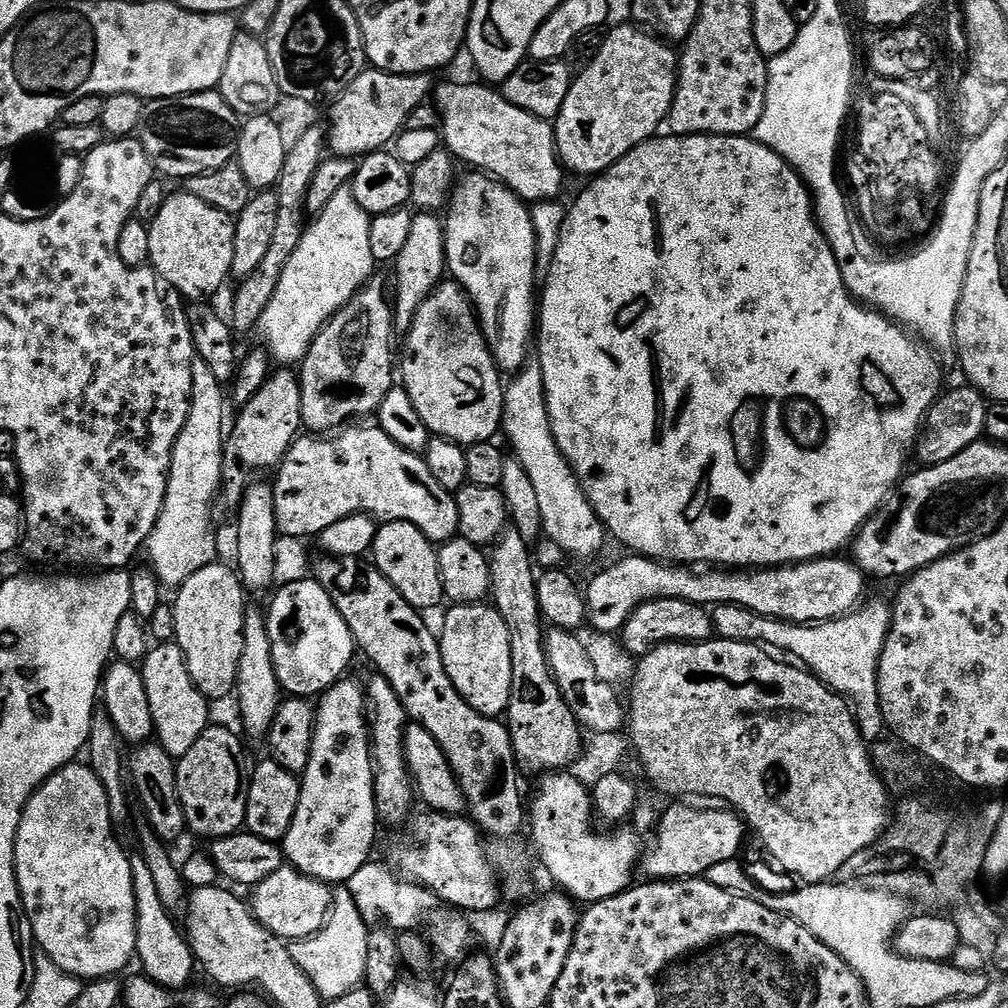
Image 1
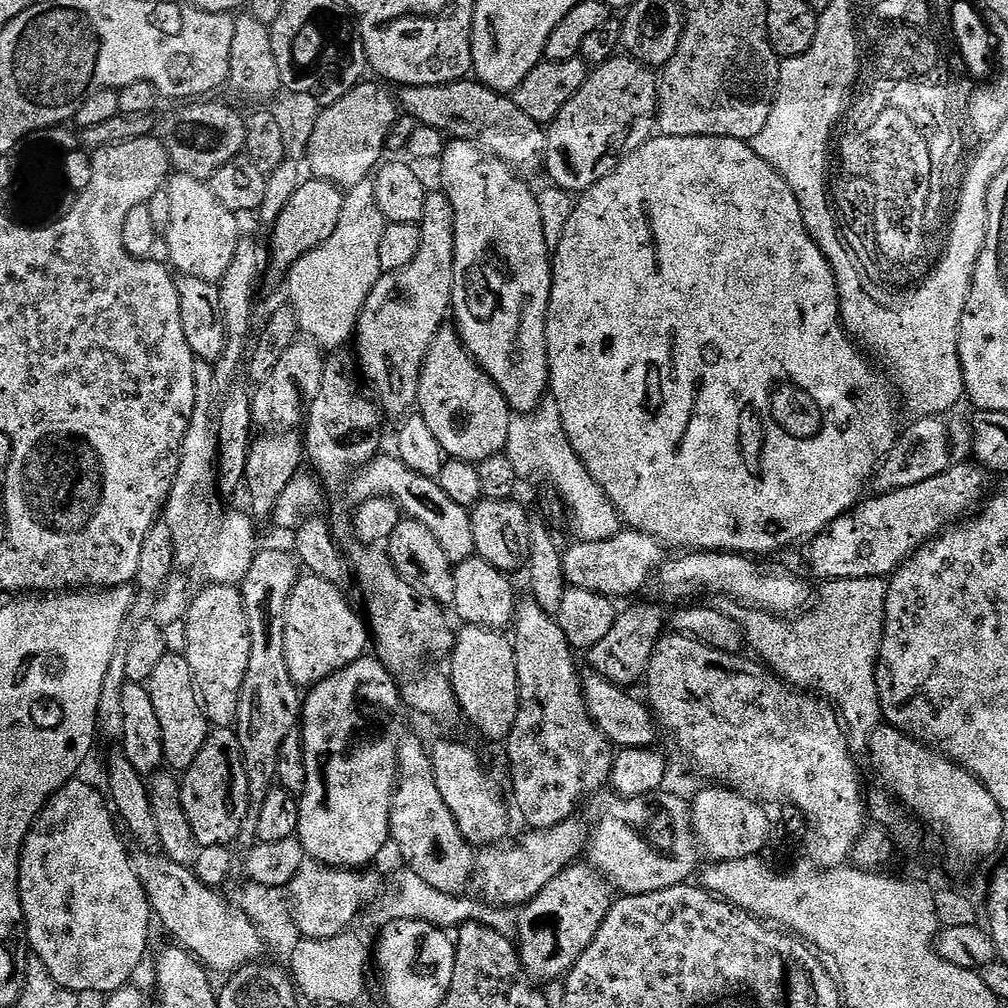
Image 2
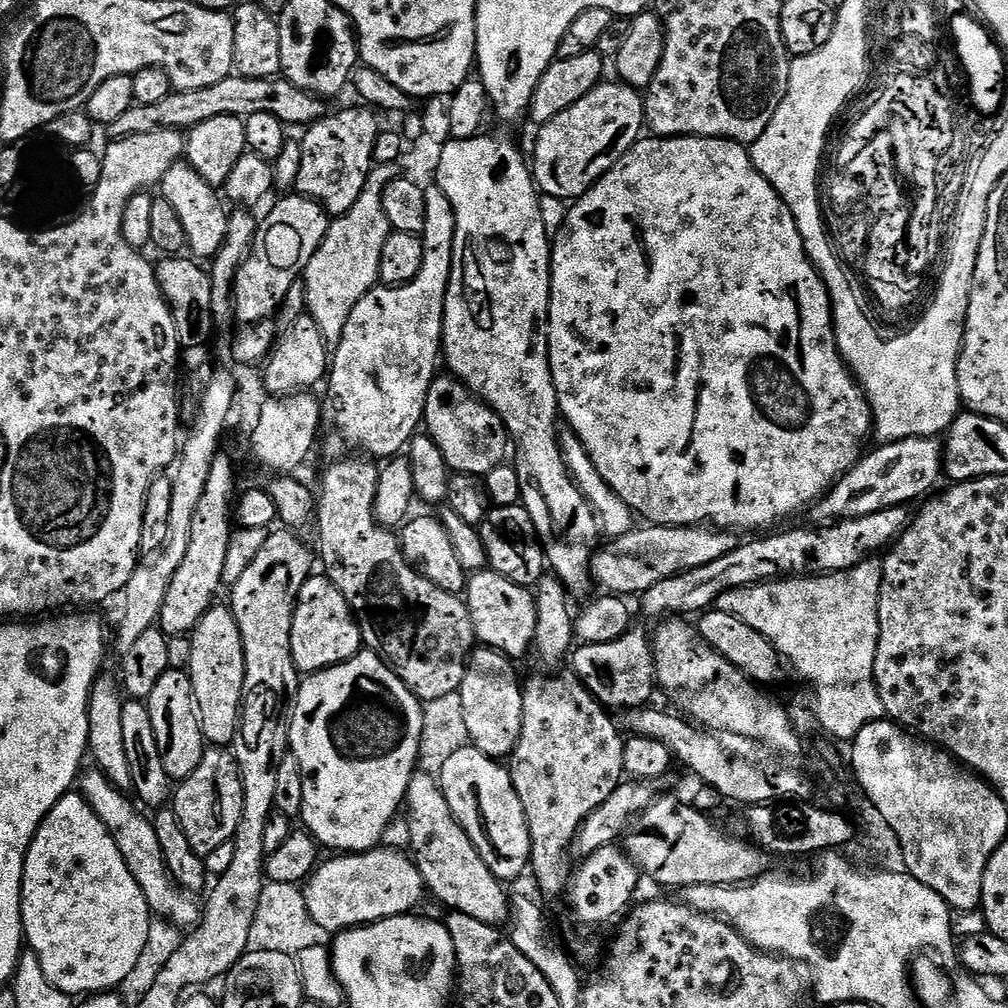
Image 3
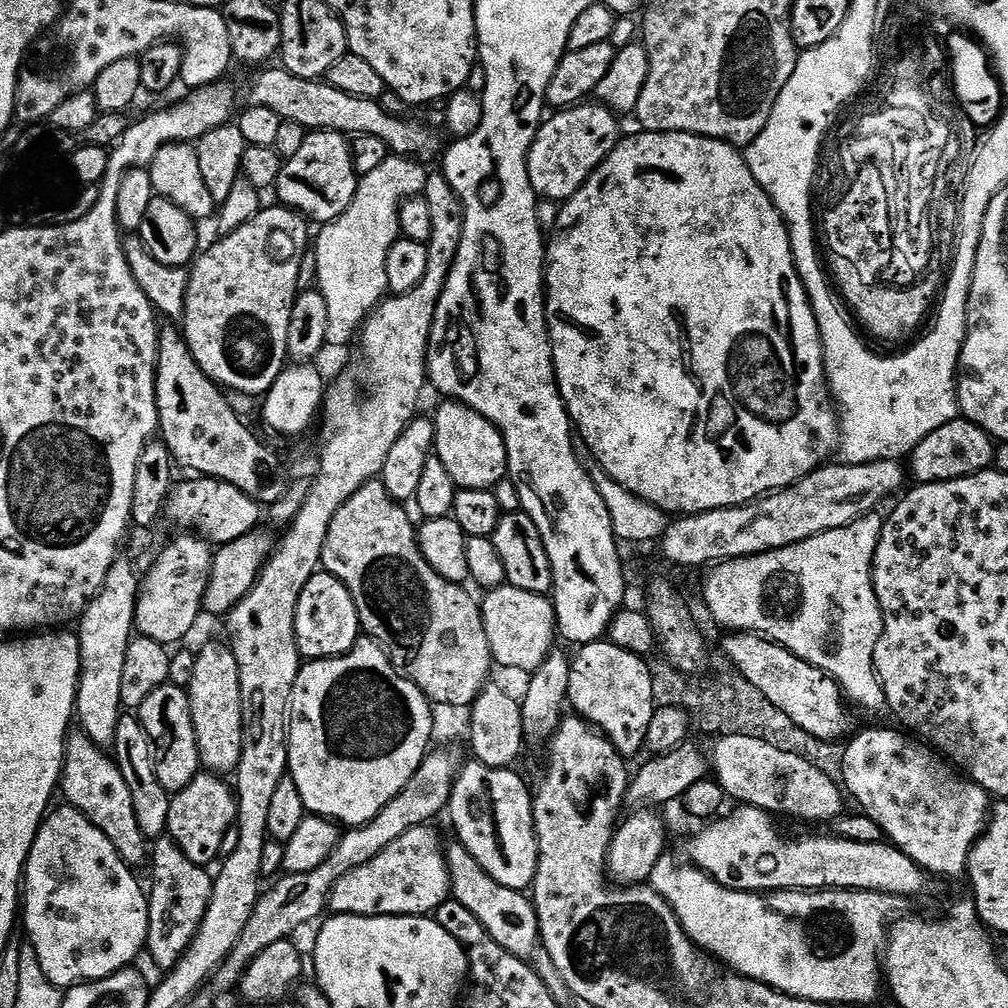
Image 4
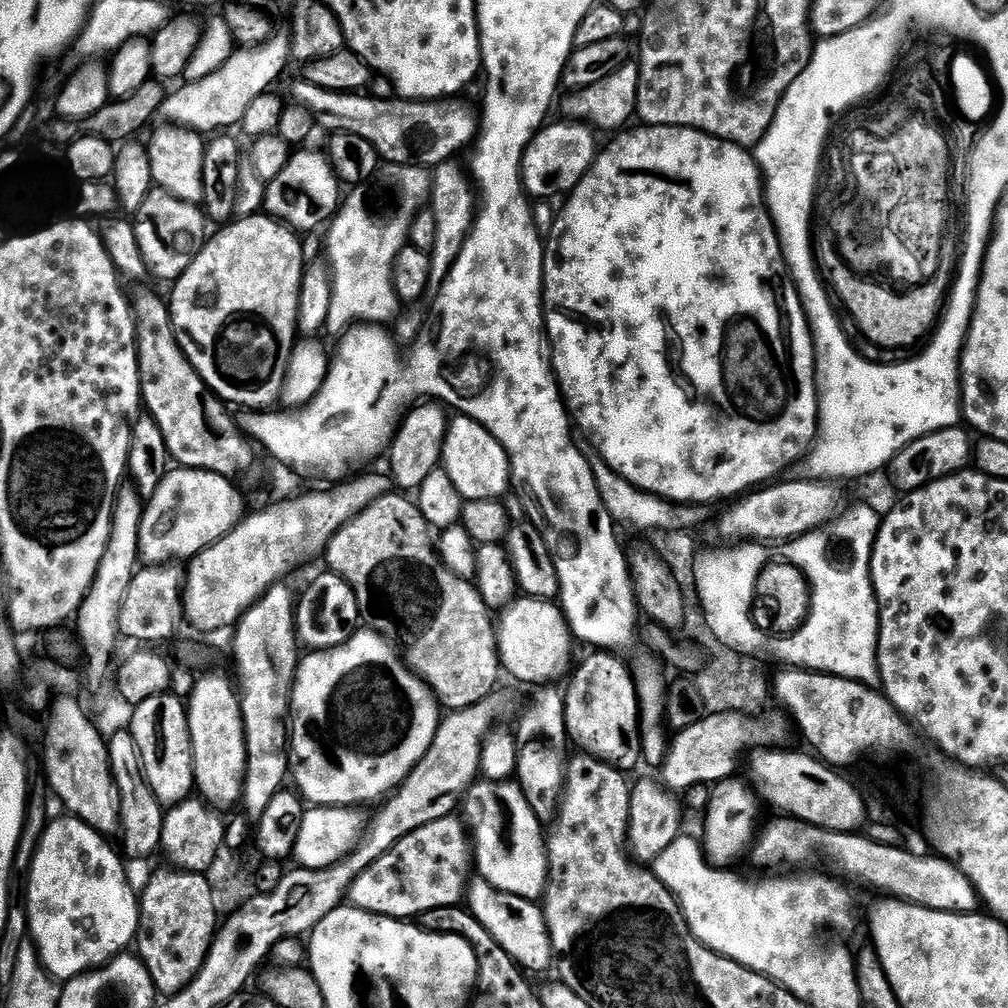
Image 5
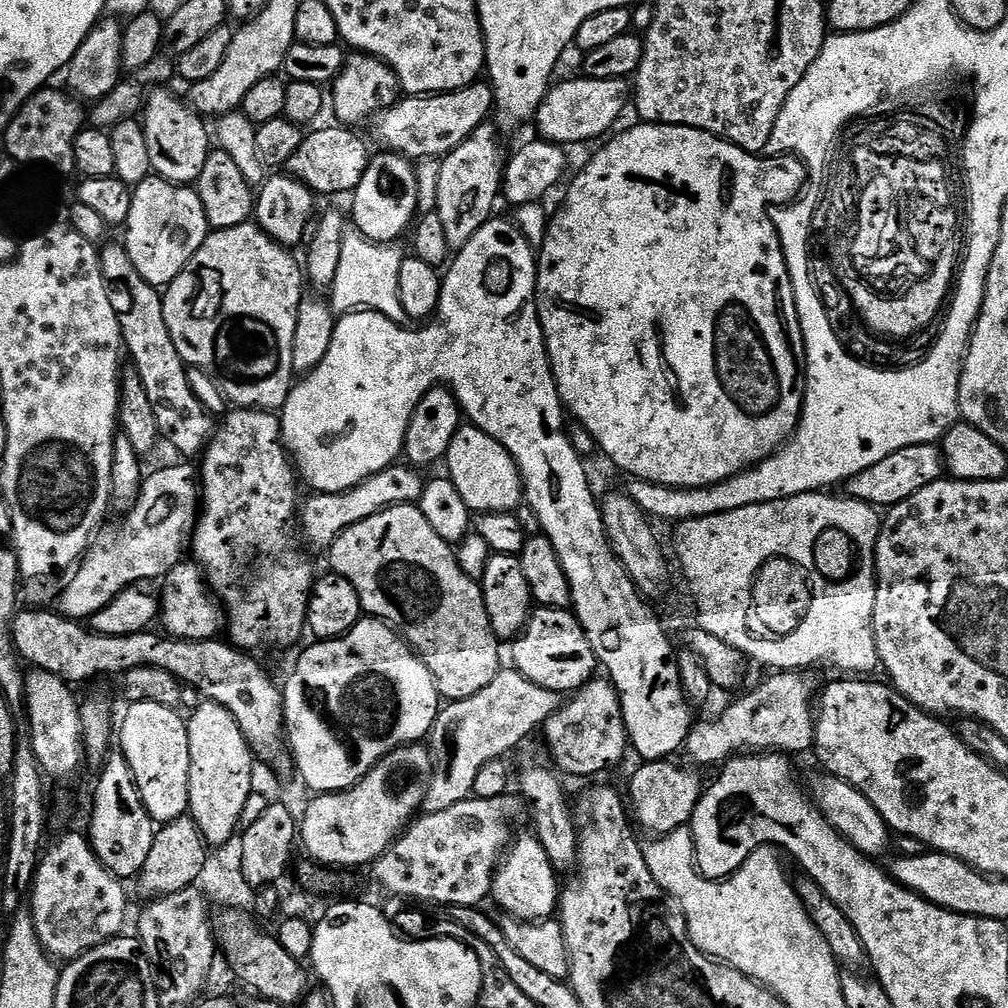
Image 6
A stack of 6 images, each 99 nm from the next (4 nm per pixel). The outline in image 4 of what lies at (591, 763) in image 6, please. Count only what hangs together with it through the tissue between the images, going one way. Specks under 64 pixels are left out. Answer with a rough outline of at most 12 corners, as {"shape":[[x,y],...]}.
{"shape":[[611,642],[572,660],[571,711],[621,756],[657,710],[649,661]]}

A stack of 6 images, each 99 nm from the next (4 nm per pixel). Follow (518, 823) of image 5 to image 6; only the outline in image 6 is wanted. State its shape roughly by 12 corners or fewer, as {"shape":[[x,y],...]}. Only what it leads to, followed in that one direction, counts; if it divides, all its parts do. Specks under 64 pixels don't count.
{"shape":[[535,835],[511,845],[491,899],[509,917],[555,917],[558,873]]}

